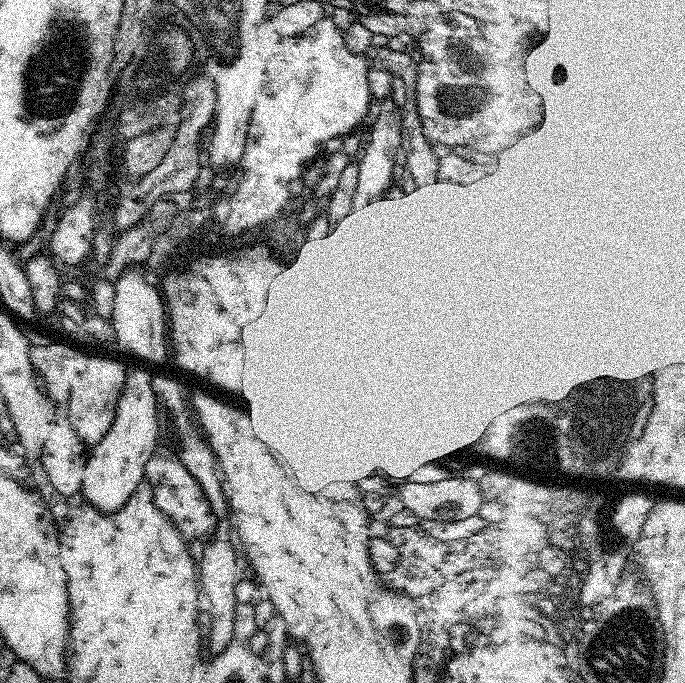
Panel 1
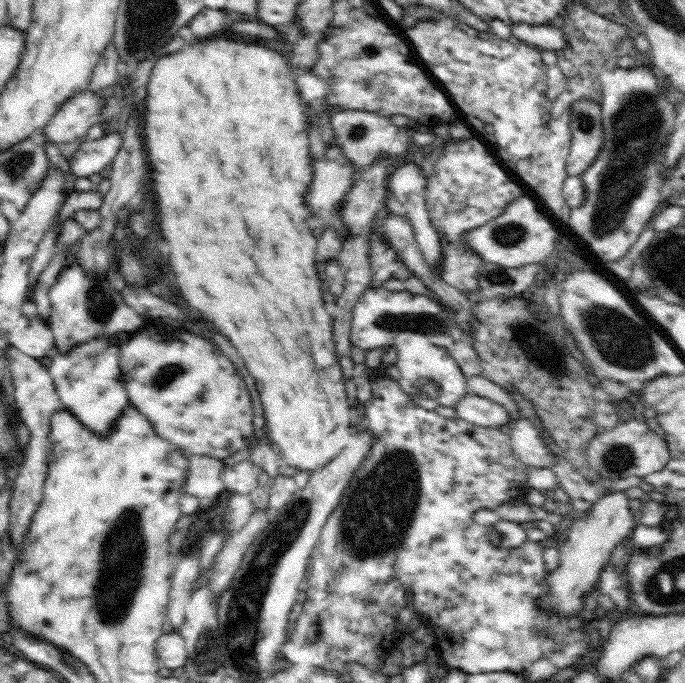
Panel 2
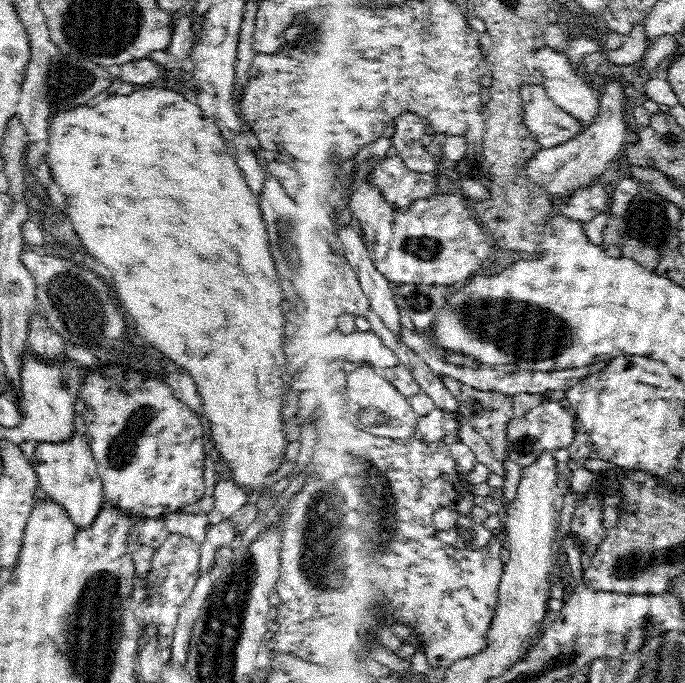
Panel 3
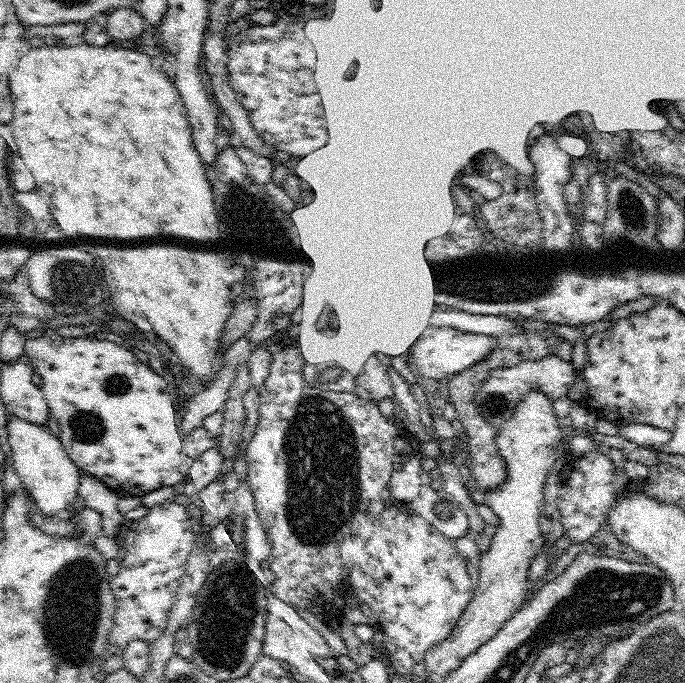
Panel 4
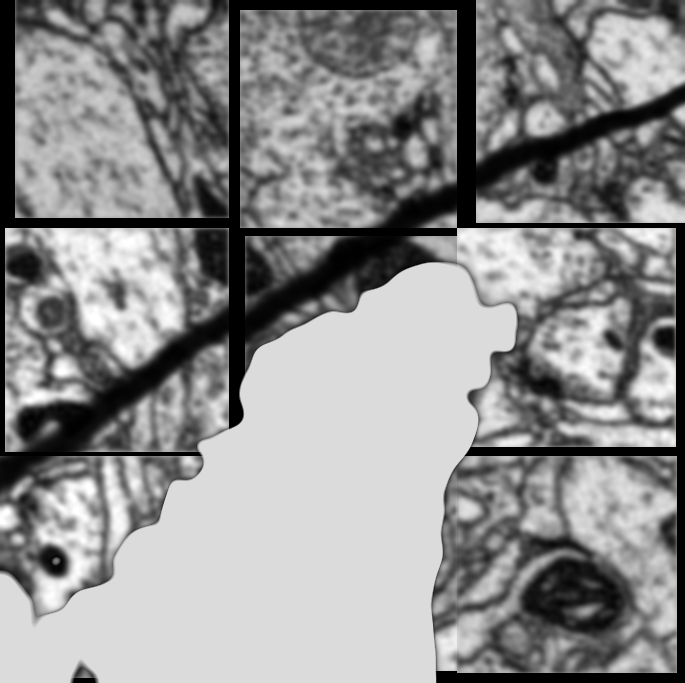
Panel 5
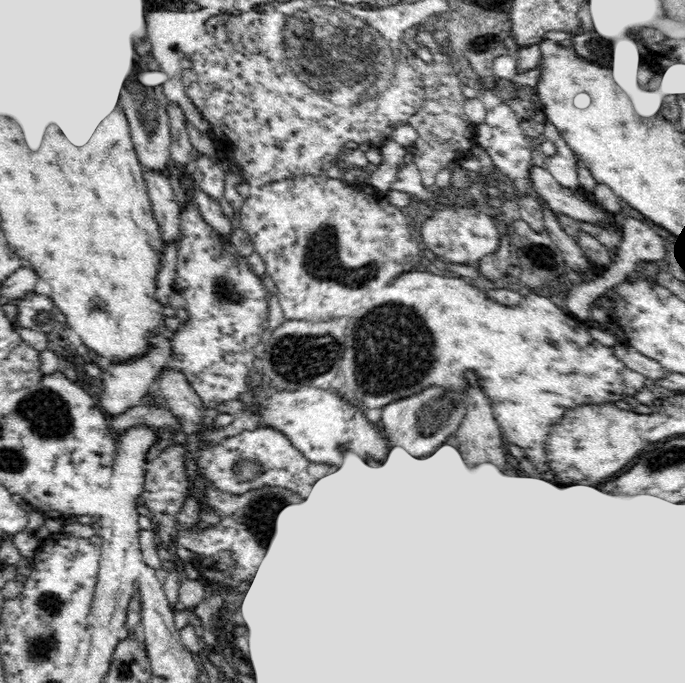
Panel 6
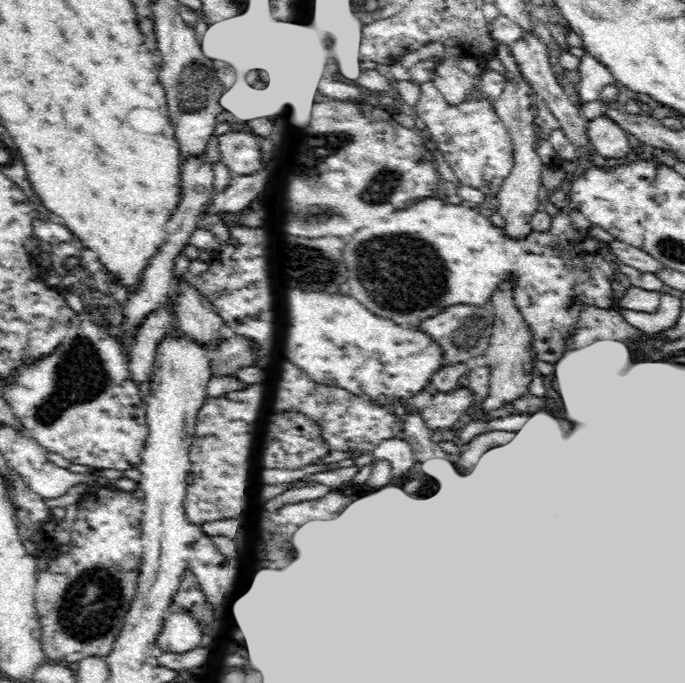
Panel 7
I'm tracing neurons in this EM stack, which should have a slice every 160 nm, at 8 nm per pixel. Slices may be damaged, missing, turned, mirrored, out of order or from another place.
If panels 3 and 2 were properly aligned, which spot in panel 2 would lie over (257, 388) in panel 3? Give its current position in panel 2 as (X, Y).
(284, 341)

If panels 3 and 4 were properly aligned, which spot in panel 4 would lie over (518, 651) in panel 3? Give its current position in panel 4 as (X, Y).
(515, 643)

